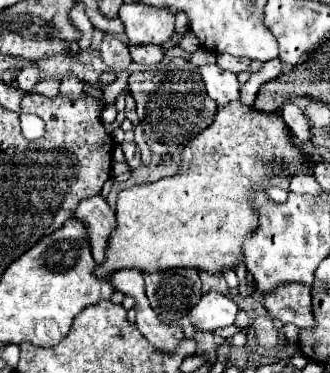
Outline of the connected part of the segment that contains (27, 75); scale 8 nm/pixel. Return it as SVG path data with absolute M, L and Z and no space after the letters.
M28 66L28 68L20 70L18 72L18 86L20 86L20 90L30 92L32 86L40 80L40 74L42 74L42 70L38 66Z

